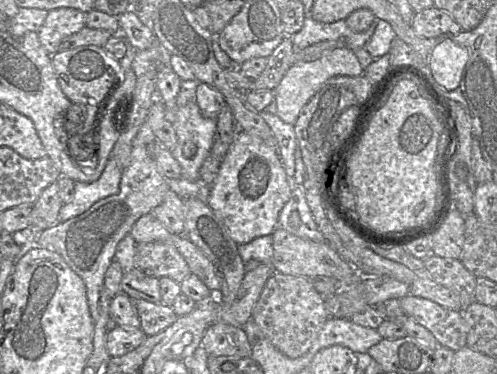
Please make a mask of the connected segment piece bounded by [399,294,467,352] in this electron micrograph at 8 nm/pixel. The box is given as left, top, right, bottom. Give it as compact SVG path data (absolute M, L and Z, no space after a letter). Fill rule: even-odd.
M411 294L399 301L404 313L427 328L441 346L454 352L466 346L467 326L462 311L451 310Z

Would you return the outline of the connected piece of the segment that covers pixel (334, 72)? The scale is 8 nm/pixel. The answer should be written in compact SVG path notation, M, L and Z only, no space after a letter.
M339 47L325 52L312 62L296 62L284 75L279 85L273 90L276 103L276 115L287 124L294 125L305 104L319 91L321 86L334 76L361 76L364 74L354 51L347 47Z

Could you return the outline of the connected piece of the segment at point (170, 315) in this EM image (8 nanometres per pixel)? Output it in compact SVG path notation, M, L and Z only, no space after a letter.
M133 299L140 319L140 328L146 336L153 336L171 326L177 319L171 306Z

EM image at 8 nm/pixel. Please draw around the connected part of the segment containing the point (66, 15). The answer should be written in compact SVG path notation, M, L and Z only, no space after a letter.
M56 8L48 11L39 29L39 41L49 55L60 51L60 44L85 27L86 14L74 8Z

